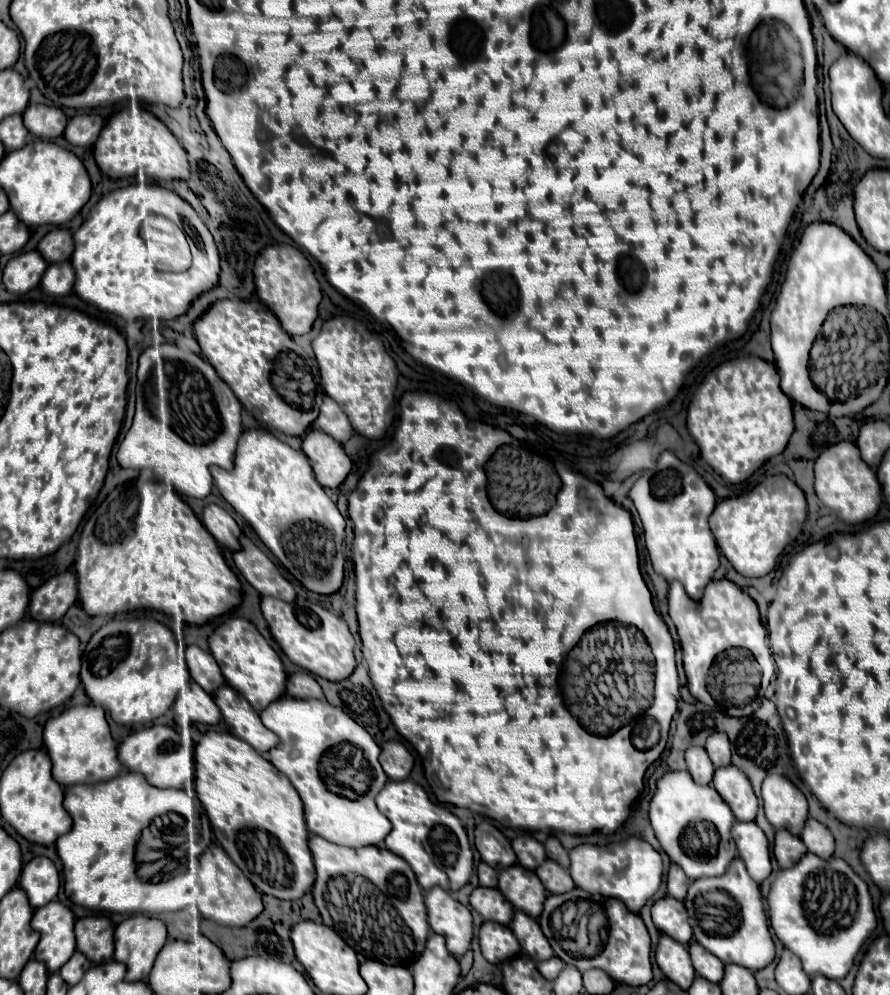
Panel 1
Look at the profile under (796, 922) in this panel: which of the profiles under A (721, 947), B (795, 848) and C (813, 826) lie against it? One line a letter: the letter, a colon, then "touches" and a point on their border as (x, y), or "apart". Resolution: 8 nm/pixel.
A: touches (768, 922)
B: touches (795, 864)
C: touches (819, 857)

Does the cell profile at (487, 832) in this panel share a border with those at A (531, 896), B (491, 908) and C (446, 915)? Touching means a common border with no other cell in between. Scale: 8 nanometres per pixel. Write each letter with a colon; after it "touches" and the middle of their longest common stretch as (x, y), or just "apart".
A: touches (508, 867)
B: apart
C: apart

